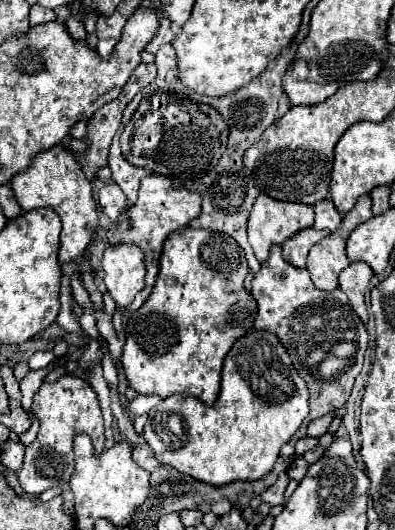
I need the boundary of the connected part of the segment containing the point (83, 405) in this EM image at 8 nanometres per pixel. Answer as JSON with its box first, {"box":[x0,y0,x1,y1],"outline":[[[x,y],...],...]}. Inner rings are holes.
{"box":[17,375,105,495],"outline":[[[63,375],[55,383],[43,383],[39,393],[33,397],[31,405],[33,415],[39,419],[37,439],[25,447],[23,469],[17,473],[19,483],[25,493],[39,495],[51,487],[69,483],[73,473],[73,439],[79,433],[87,433],[93,441],[95,455],[101,455],[105,445],[103,435],[103,417],[99,401],[91,385],[77,375]]]}

